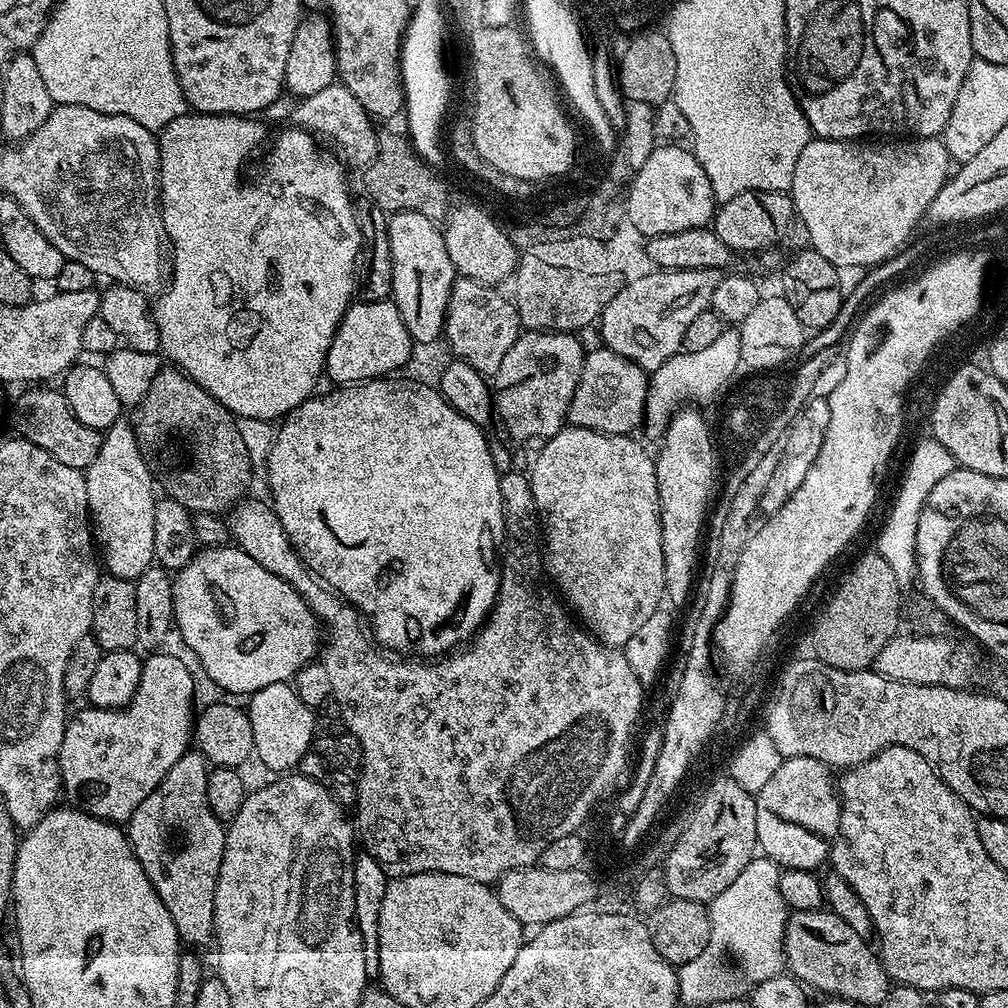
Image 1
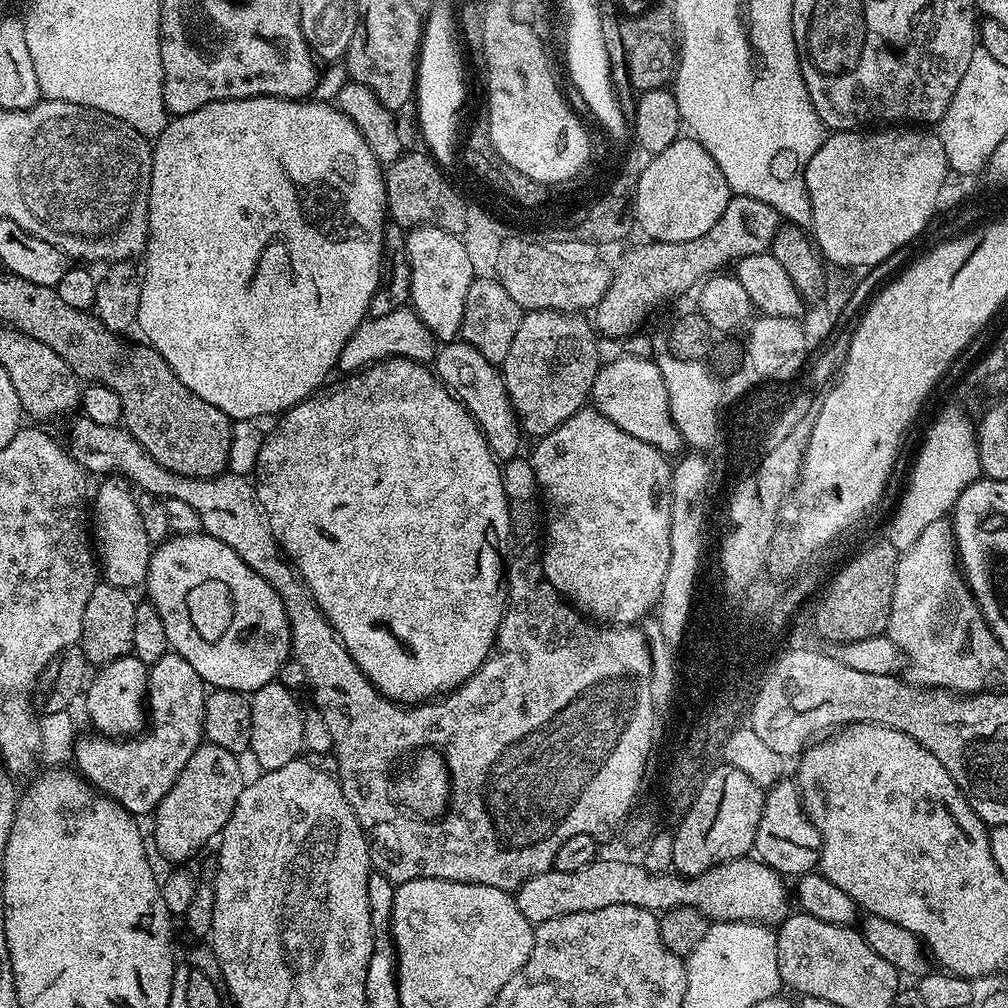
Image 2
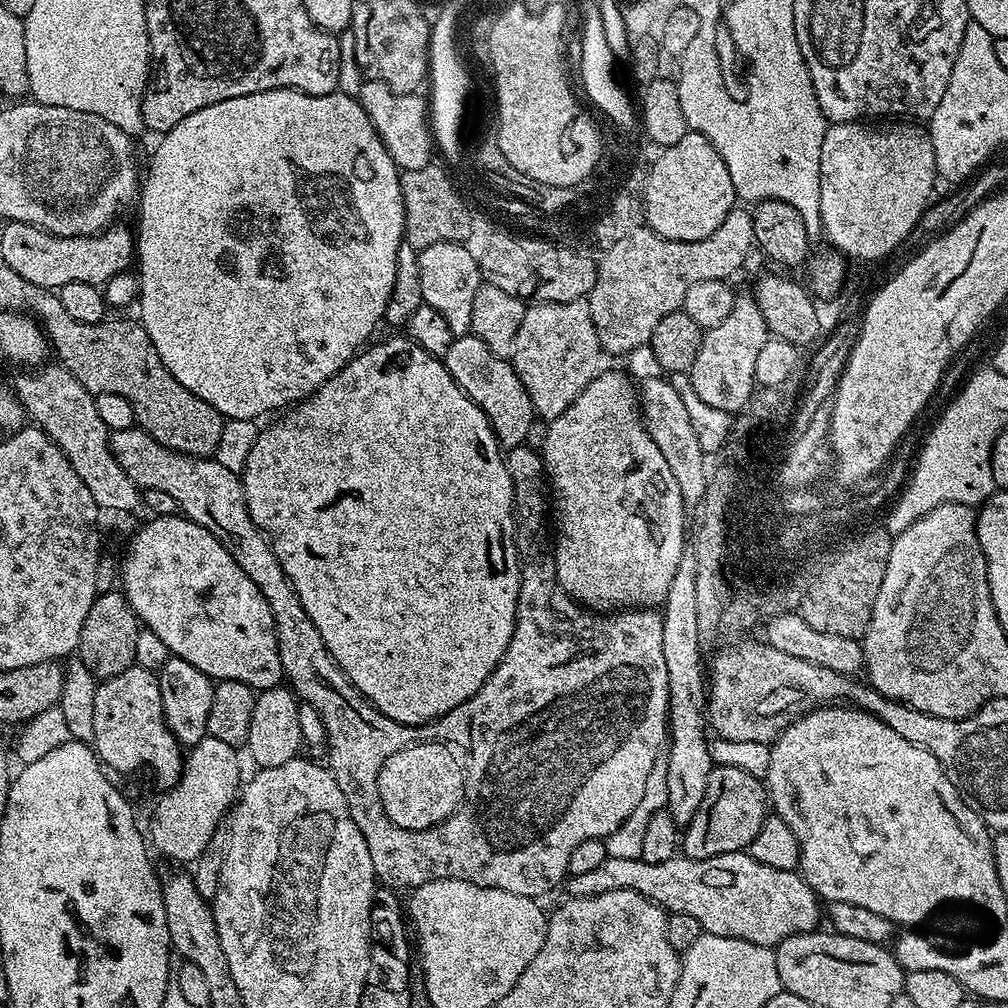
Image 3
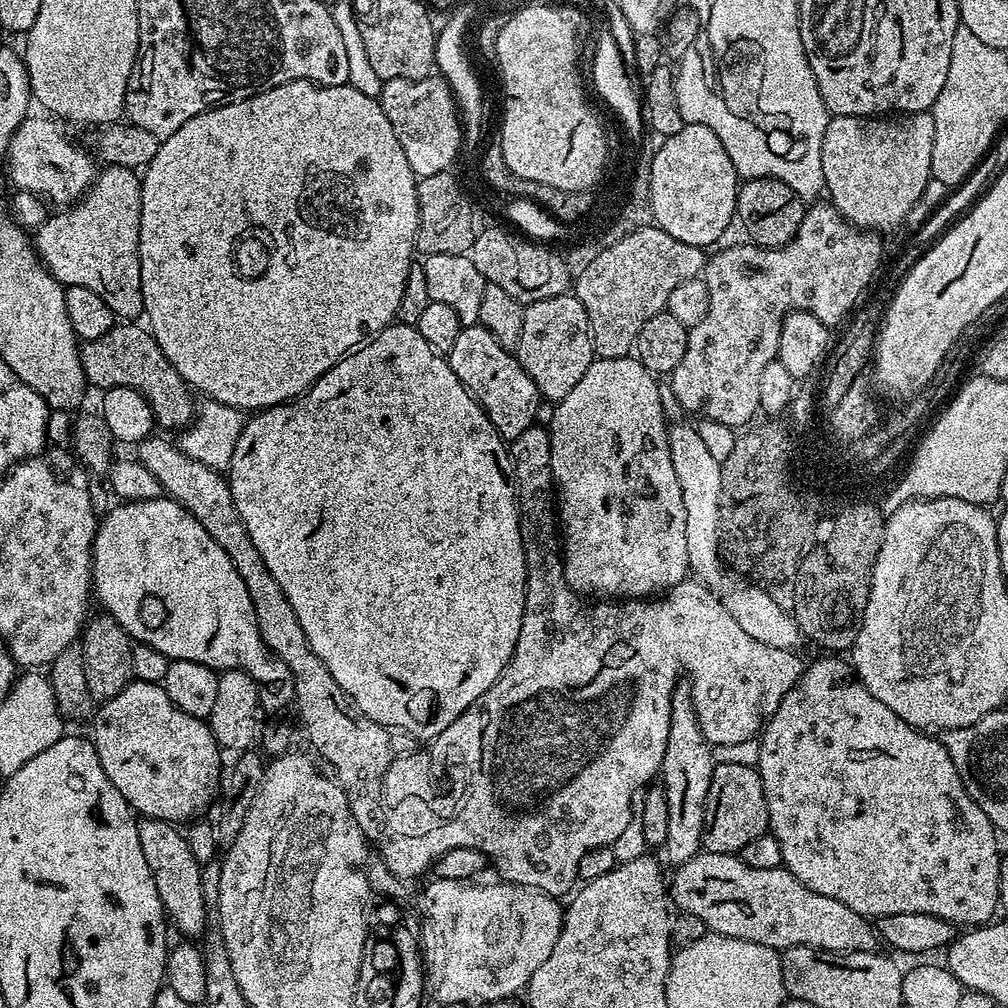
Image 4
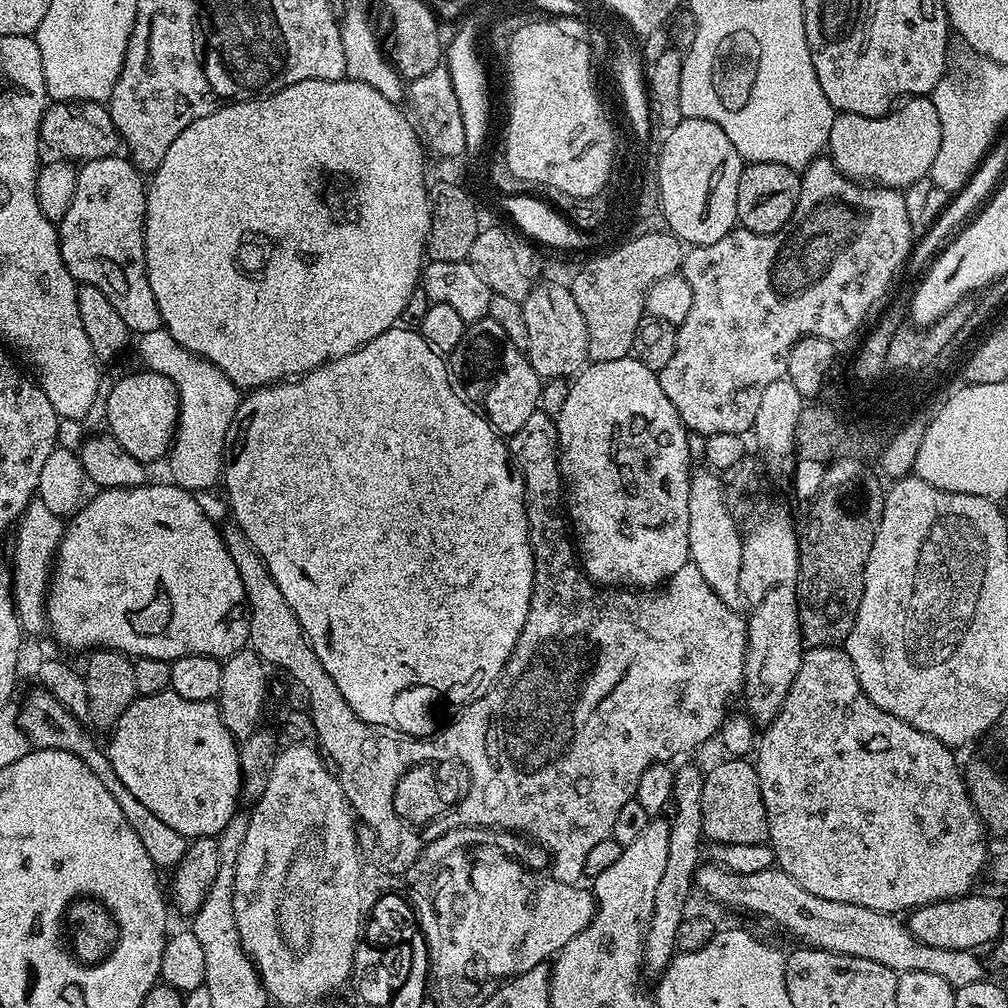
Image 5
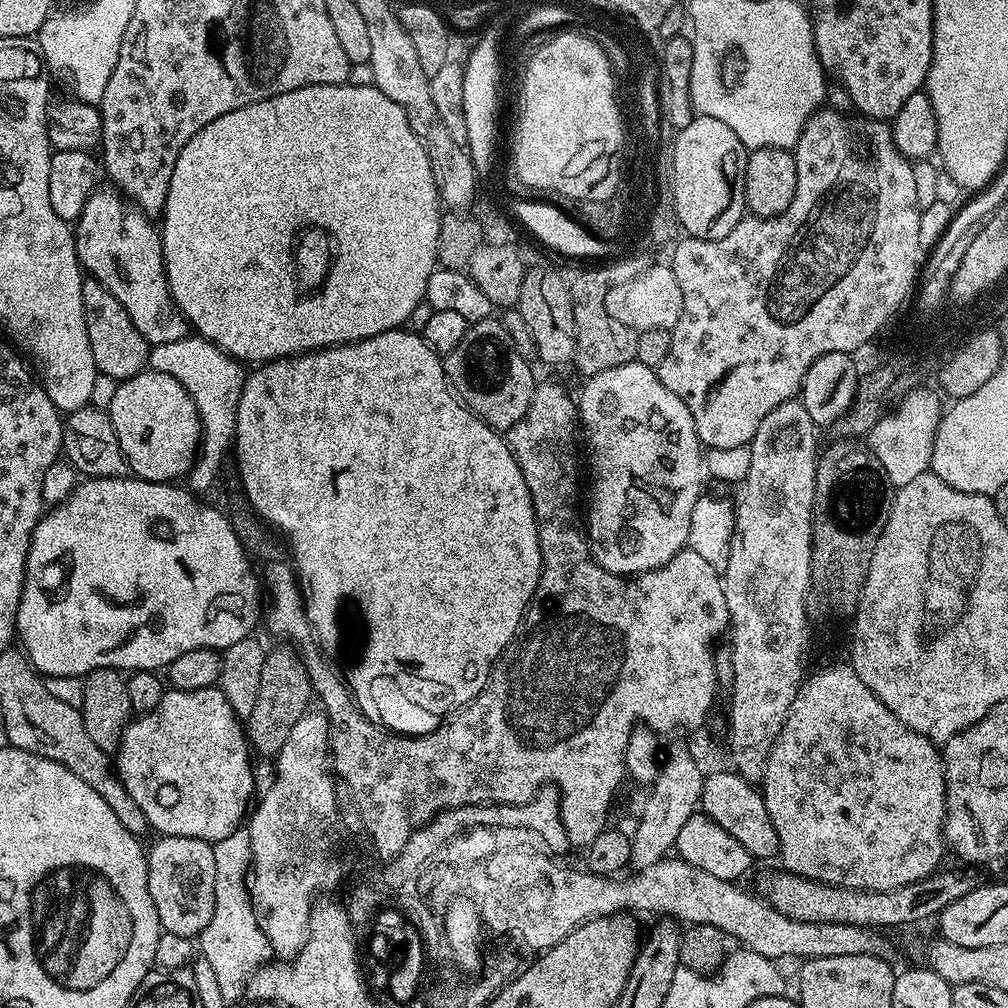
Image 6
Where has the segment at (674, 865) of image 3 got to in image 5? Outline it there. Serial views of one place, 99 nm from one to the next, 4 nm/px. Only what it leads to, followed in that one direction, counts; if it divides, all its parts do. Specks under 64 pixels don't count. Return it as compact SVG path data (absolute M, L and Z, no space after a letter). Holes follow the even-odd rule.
M708 862L697 868L694 884L710 899L728 908L737 908L740 912L749 912L752 916L761 916L777 924L782 931L797 936L809 948L866 958L889 967L897 974L938 974L938 978L946 978L946 982L950 982L950 986L955 989L970 986L970 982L978 982L986 976L975 951L966 948L942 950L938 946L926 946L926 942L918 942L918 938L910 934L907 923L893 913L866 910L866 906L818 898L818 894L810 894L810 890L798 886L798 882L791 880L775 866L758 874L734 874Z

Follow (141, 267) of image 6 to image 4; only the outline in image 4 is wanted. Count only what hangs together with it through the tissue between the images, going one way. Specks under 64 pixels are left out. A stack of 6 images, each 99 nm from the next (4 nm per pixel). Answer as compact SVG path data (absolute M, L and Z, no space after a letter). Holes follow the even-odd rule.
M110 164L101 167L97 171L96 178L93 180L87 192L76 201L75 204L65 207L57 214L49 215L48 221L35 229L34 247L44 262L44 267L48 269L48 273L54 277L59 284L81 284L86 286L86 290L94 290L94 294L98 294L98 298L102 298L102 302L106 302L106 306L110 306L110 310L116 313L120 318L136 318L139 317L144 310L144 299L142 298L142 278L140 277L140 182L141 177L137 175L133 169L123 168L121 165Z

